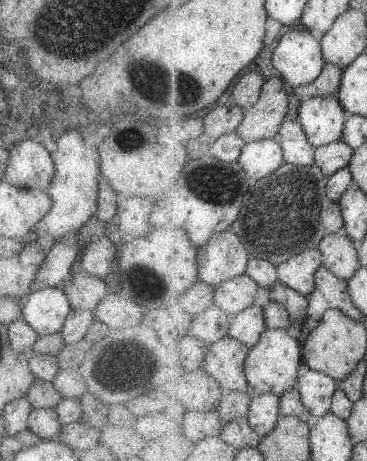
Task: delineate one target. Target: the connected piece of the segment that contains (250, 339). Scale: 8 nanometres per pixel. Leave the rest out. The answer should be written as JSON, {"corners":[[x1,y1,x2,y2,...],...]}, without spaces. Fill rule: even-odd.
{"corners":[[251,306,239,315,232,317,232,326,228,337,234,337,253,349,267,329,264,308]]}

